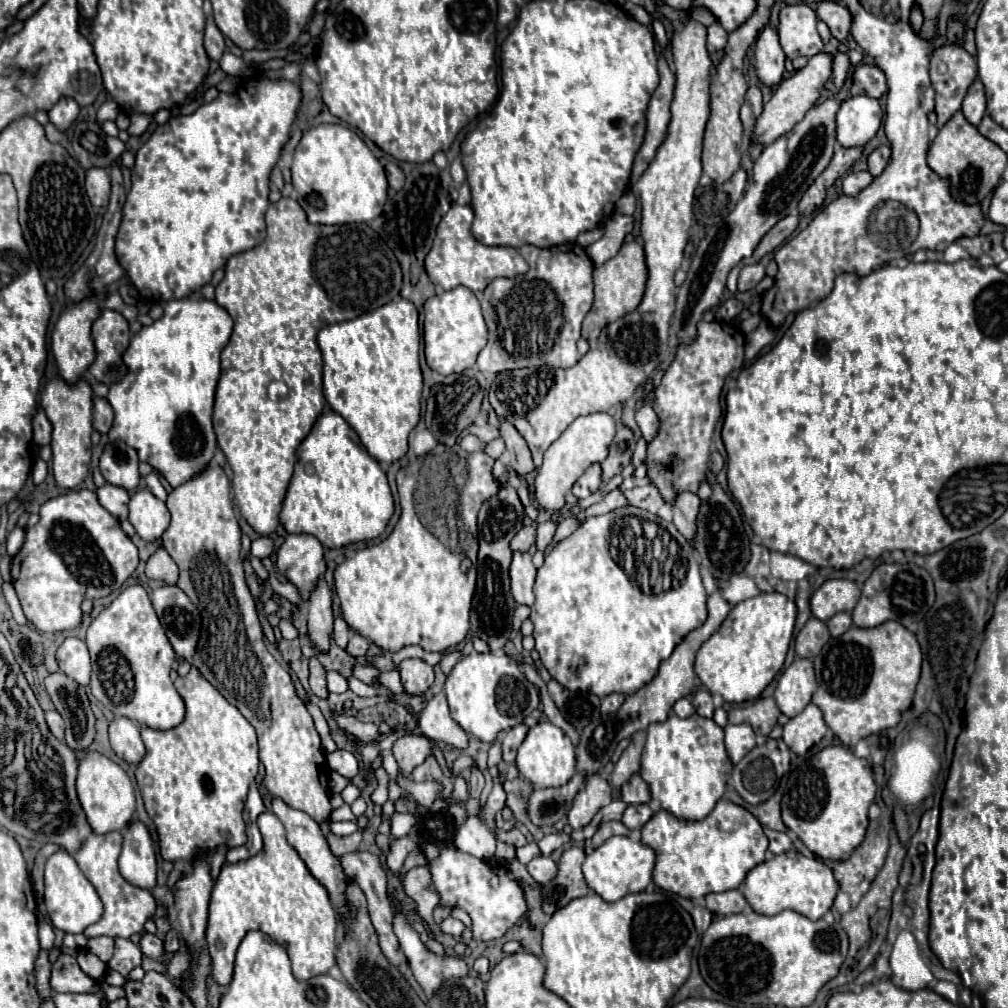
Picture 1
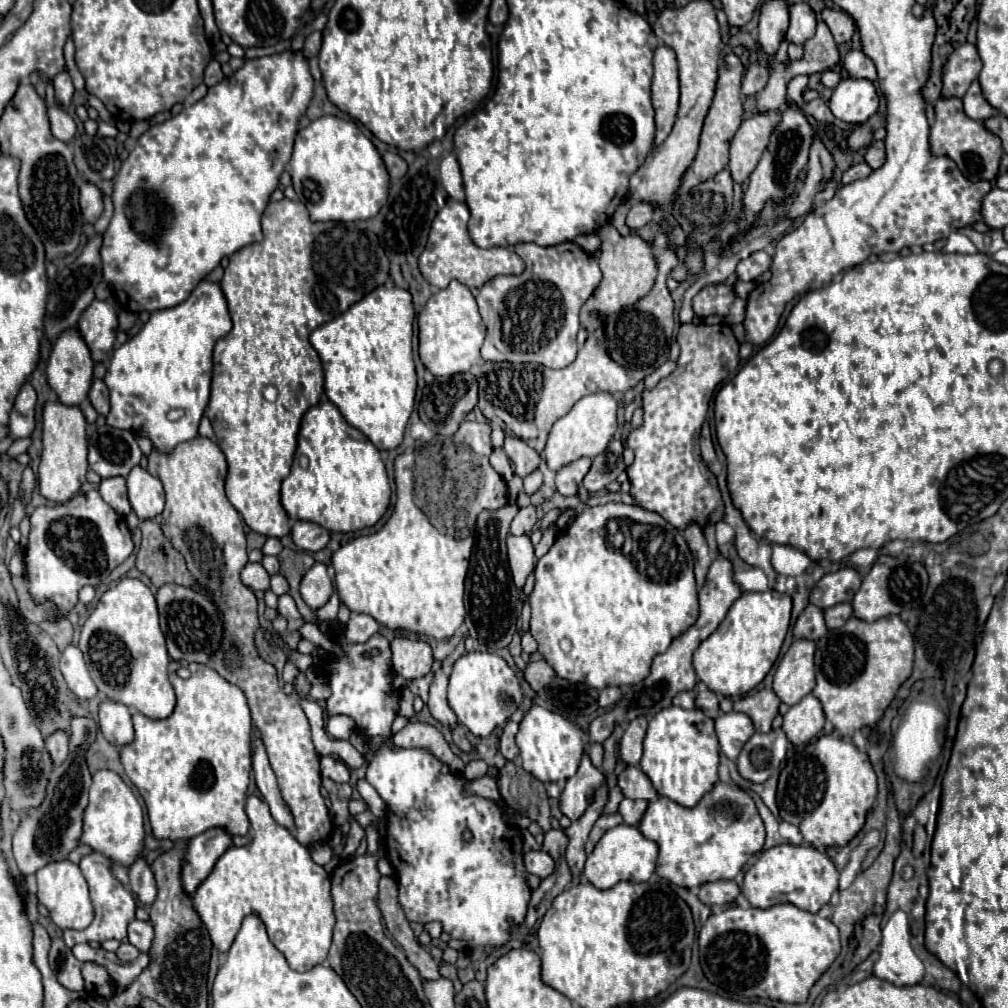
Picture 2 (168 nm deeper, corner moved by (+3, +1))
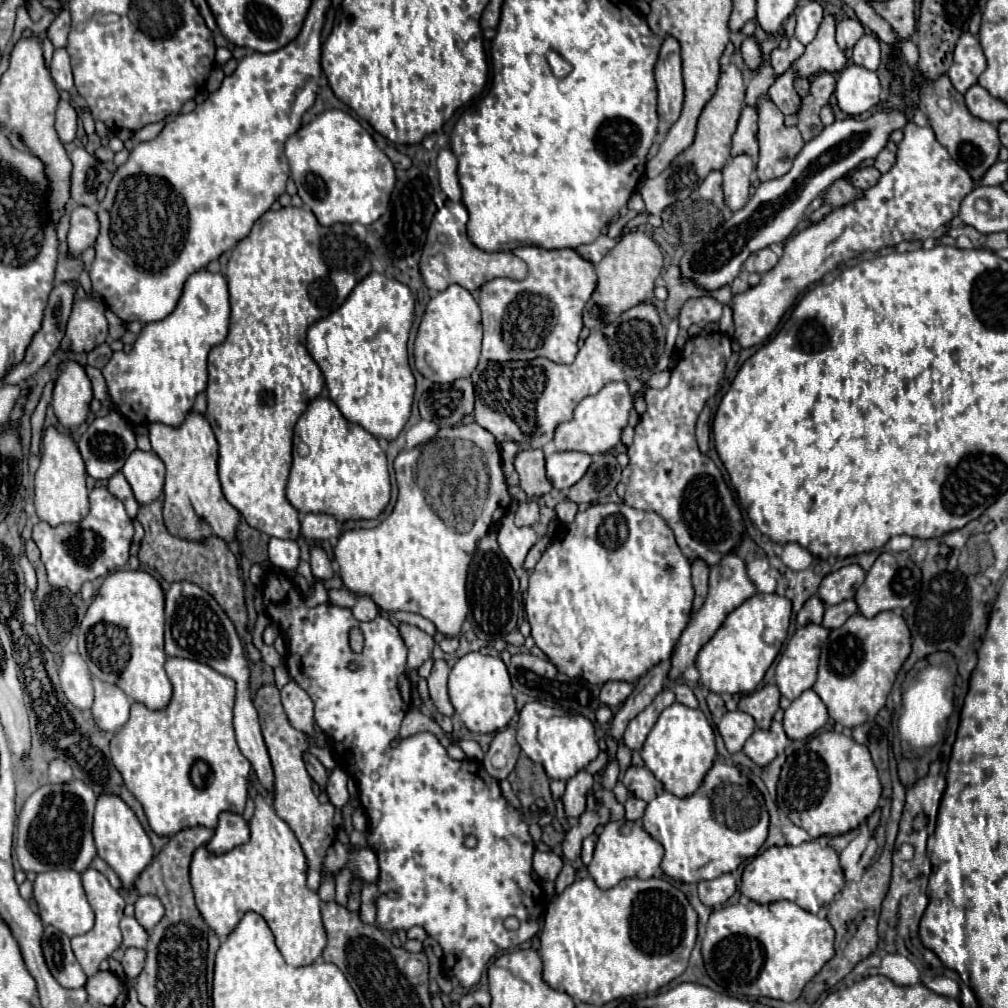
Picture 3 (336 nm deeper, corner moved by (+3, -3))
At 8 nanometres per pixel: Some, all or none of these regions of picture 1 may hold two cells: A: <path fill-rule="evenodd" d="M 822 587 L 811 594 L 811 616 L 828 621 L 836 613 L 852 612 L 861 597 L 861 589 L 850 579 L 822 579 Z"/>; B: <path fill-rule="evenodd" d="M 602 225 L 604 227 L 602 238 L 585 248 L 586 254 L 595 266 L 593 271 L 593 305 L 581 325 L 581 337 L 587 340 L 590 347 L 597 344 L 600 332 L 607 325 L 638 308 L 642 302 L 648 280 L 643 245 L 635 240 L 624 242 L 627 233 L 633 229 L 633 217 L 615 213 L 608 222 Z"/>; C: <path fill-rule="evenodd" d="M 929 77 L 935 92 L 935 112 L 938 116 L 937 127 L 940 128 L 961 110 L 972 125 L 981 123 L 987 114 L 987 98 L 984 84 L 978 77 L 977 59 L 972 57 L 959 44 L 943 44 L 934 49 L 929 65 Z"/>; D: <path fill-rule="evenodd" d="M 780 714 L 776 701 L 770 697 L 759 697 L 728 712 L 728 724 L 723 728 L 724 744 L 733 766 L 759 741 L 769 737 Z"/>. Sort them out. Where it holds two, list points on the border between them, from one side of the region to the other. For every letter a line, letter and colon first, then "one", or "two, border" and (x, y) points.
A: one
B: two, border (623, 241), (614, 255), (595, 267)
C: two, border (978, 77), (967, 88), (961, 103), (961, 109)
D: two, border (728, 723), (746, 722), (751, 727), (758, 741)

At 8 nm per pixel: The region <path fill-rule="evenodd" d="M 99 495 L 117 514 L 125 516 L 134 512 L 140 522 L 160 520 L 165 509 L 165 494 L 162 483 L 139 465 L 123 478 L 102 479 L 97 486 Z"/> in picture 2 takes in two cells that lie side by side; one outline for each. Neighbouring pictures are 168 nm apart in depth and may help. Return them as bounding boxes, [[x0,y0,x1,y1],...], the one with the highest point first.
[[126,465,166,522],[97,476,132,516]]

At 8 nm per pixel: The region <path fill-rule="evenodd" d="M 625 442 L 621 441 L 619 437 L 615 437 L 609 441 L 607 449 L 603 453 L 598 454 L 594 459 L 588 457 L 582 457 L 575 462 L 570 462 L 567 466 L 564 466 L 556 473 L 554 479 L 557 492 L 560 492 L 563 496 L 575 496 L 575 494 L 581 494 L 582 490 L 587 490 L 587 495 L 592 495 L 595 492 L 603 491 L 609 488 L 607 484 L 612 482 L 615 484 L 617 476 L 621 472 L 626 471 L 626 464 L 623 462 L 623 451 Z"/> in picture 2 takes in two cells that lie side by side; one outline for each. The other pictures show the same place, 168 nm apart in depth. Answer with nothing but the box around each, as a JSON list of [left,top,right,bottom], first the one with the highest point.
[[581,437,626,495],[554,457,592,496]]

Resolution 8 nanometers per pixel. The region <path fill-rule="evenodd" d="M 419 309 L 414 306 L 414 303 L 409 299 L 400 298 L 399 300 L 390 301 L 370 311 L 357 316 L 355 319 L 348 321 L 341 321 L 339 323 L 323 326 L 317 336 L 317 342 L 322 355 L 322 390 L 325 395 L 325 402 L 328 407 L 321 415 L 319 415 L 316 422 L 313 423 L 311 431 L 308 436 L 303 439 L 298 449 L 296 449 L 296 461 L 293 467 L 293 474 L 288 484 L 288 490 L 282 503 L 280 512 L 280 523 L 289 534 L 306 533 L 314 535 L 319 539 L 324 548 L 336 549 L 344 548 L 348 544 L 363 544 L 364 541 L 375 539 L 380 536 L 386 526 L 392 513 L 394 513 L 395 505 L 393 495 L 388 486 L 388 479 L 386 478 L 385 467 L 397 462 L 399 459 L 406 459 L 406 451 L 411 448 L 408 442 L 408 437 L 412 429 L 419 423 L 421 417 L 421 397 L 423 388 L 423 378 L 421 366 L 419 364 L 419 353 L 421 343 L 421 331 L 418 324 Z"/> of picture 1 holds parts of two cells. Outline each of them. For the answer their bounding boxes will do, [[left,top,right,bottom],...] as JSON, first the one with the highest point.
[[317,298,421,466],[280,409,395,549]]

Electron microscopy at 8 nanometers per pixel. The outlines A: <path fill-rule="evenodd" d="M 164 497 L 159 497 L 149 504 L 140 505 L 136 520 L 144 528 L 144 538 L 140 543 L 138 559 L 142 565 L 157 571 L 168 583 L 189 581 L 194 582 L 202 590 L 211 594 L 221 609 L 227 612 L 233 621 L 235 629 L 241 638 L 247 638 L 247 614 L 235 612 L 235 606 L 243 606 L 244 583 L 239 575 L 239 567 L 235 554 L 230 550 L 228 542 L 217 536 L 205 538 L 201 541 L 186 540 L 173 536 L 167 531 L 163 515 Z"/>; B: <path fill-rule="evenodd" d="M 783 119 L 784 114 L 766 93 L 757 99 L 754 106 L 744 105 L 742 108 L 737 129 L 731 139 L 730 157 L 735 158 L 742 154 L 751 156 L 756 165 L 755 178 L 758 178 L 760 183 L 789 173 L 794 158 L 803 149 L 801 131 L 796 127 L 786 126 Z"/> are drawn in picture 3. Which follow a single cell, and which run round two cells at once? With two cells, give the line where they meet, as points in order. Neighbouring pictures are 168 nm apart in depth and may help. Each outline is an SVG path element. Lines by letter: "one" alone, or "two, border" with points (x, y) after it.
A: one
B: two, border (754, 106), (758, 146), (756, 160)

